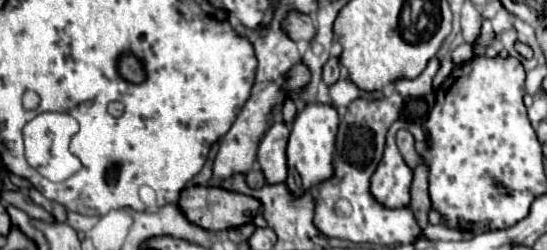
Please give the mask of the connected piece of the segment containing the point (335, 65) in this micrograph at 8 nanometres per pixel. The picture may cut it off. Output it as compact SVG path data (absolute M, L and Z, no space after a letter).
M329 59L323 67L323 81L325 85L333 85L339 79L339 59Z

